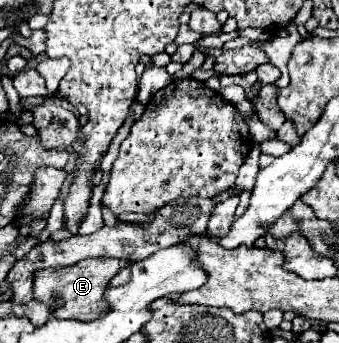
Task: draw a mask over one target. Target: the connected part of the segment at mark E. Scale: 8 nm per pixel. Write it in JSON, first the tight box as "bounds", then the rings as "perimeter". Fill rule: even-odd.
{"bounds":[33,258,127,320],"perimeter":[[[91,258],[91,260],[83,260],[79,264],[67,266],[67,268],[47,268],[47,270],[39,270],[35,272],[35,280],[33,280],[33,300],[41,300],[47,306],[51,304],[51,300],[55,300],[55,296],[63,298],[63,306],[59,306],[53,316],[55,318],[71,318],[71,320],[95,320],[101,316],[101,312],[107,312],[109,306],[103,300],[103,292],[109,284],[109,280],[127,264],[127,260],[109,260],[109,258]]]}

